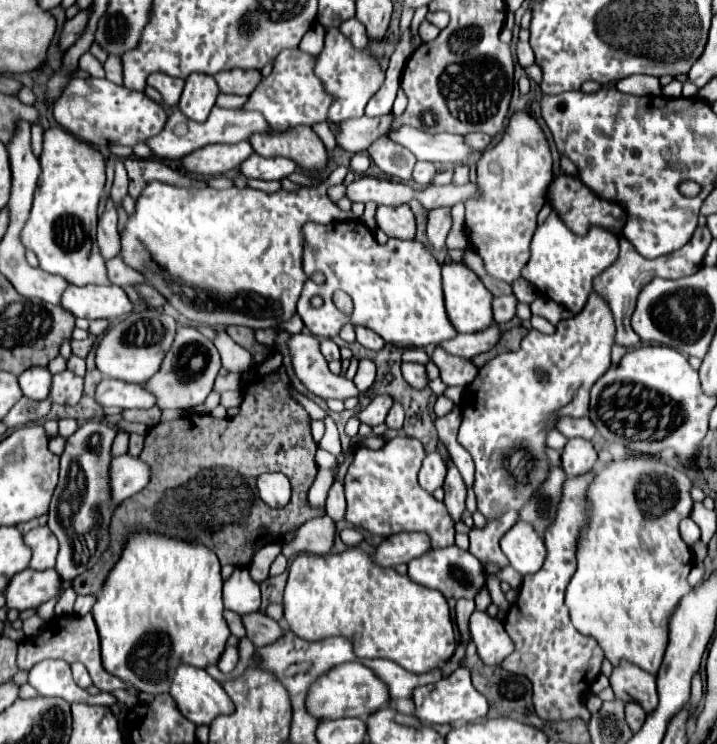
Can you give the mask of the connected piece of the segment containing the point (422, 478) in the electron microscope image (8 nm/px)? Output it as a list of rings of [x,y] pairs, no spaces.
[[[430,452],[420,468],[418,482],[426,492],[434,492],[436,488],[442,488],[446,478],[446,462],[438,452]]]

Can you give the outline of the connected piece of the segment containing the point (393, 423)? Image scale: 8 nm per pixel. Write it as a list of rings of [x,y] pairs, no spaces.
[[[396,402],[396,404],[392,406],[392,410],[388,412],[386,426],[388,426],[390,430],[400,430],[402,424],[404,424],[404,410],[402,410],[402,406]]]

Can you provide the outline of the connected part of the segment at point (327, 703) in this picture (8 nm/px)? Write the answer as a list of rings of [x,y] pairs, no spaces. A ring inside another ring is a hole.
[[[346,662],[342,666],[330,668],[314,686],[310,686],[310,694],[306,698],[306,710],[310,710],[310,716],[318,720],[330,720],[330,718],[368,718],[372,712],[388,704],[388,688],[384,682],[380,682],[372,670],[368,670],[360,662]]]

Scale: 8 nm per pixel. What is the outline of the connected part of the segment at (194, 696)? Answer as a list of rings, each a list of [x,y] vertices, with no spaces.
[[[178,666],[170,694],[180,712],[198,726],[210,726],[214,718],[234,710],[222,686],[202,668]]]

